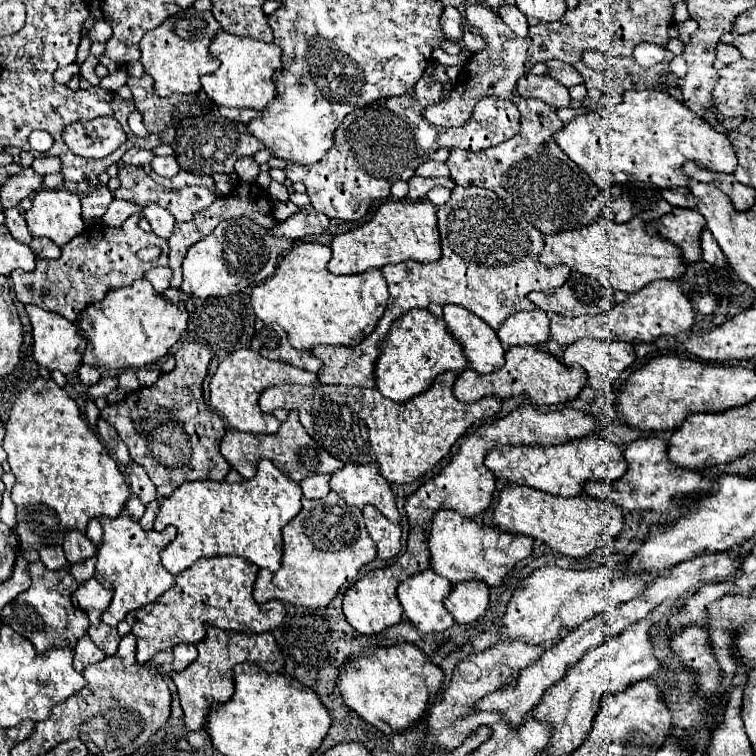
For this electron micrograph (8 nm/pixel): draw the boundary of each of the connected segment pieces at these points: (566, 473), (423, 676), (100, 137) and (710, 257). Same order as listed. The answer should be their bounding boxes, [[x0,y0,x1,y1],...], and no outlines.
[[486,436,626,496],[338,644,444,736],[62,118,126,158],[702,228,726,266]]

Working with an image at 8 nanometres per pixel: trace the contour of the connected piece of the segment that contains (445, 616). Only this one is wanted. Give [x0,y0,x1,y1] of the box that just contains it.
[398,572,454,632]

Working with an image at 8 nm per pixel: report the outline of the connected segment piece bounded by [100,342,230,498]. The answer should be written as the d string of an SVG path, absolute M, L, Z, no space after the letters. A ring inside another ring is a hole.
M184 342L180 350L176 352L176 368L170 374L162 374L154 386L140 388L128 394L122 402L110 404L104 410L100 410L100 418L104 418L116 428L118 436L124 440L126 446L140 442L140 434L134 430L134 420L146 418L144 414L168 414L188 434L188 442L192 444L192 458L188 458L188 466L180 470L180 478L176 478L172 486L160 486L160 478L156 478L156 474L148 474L156 486L156 492L164 498L168 498L178 486L182 486L188 480L218 480L220 482L230 472L230 464L220 454L220 440L226 434L226 424L218 414L214 414L204 404L204 398L202 398L202 382L208 374L210 360L212 360L212 350L208 346L196 344L196 342Z

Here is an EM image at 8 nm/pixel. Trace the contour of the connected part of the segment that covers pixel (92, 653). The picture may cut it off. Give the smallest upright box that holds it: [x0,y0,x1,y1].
[74,636,104,672]

